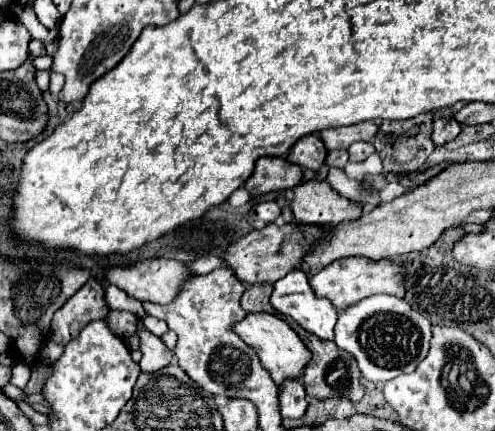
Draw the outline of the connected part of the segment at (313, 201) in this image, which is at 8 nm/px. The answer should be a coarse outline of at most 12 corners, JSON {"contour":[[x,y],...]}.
{"contour":[[309,180],[279,196],[298,224],[337,226],[361,206],[325,180]]}

